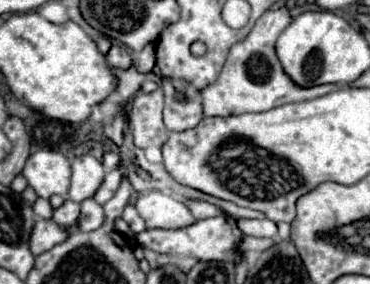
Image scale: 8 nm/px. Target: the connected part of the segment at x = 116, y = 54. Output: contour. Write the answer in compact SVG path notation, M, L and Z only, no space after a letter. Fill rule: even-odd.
M111 45L111 49L107 51L107 61L111 67L117 67L117 69L127 69L131 65L131 55L125 47L121 45Z

